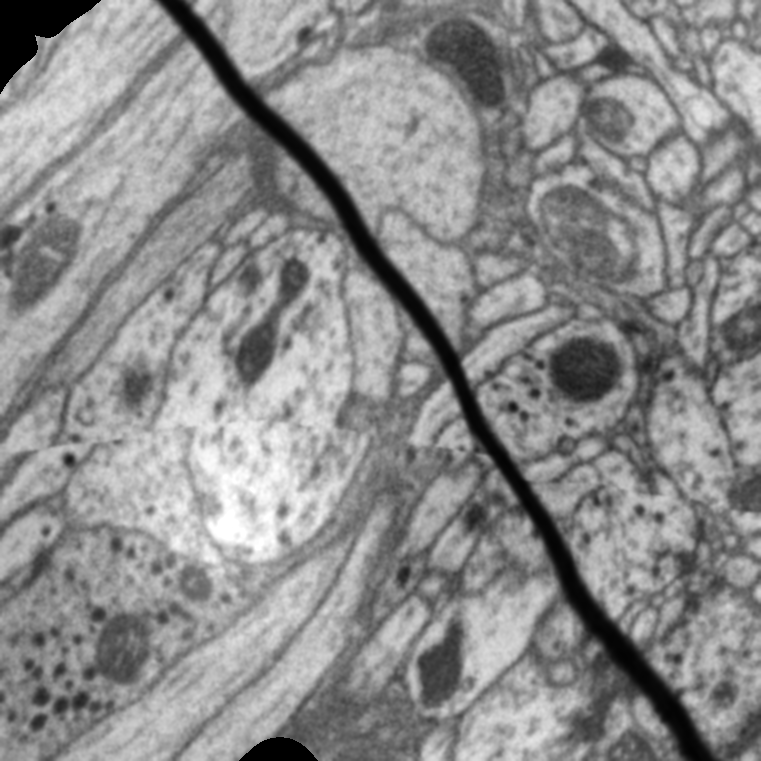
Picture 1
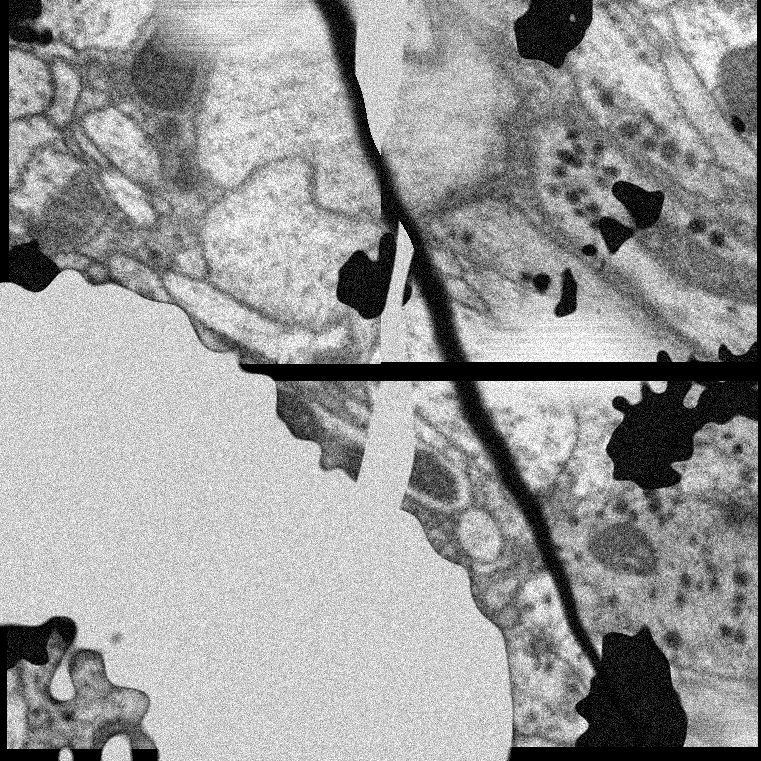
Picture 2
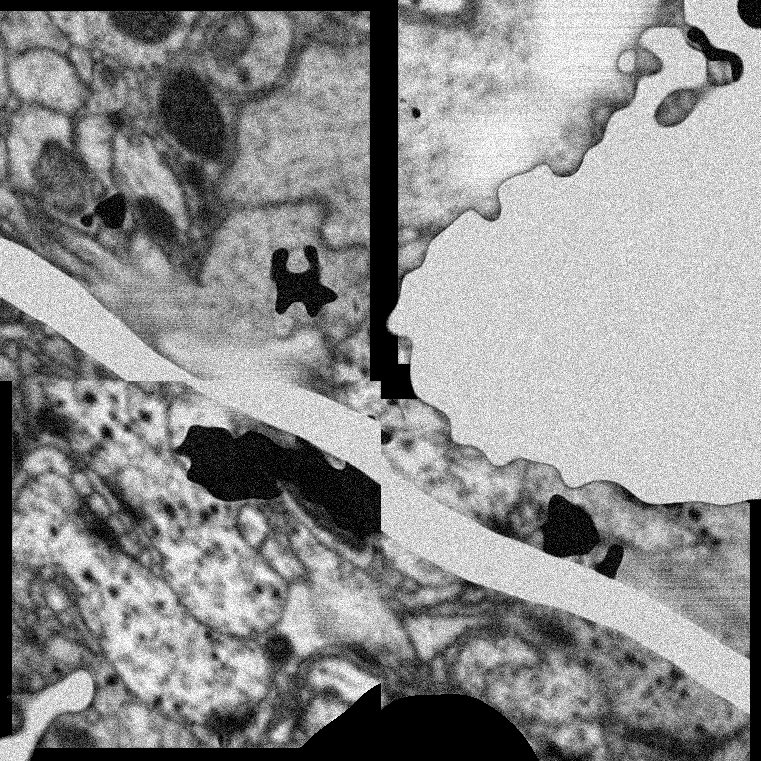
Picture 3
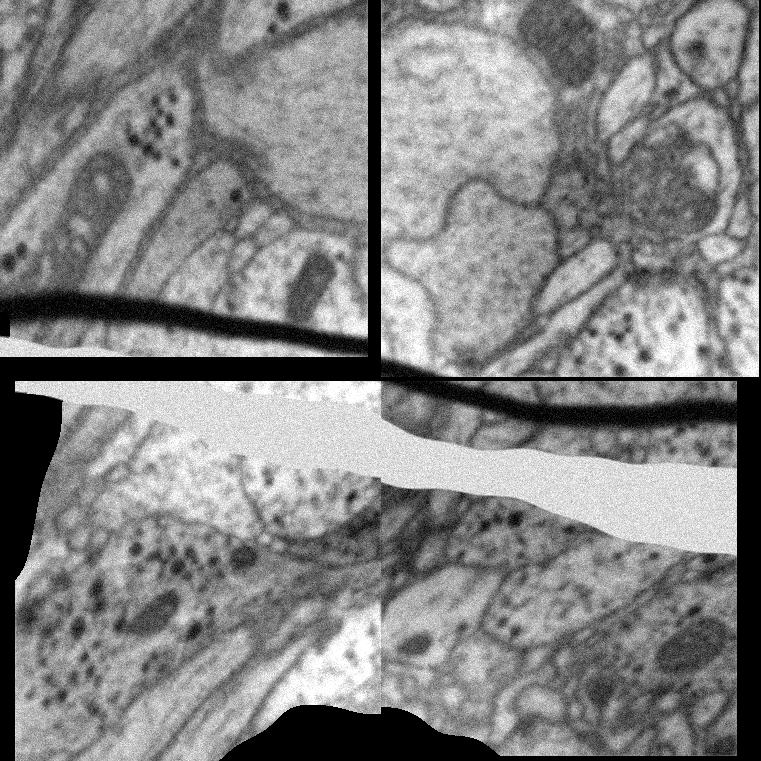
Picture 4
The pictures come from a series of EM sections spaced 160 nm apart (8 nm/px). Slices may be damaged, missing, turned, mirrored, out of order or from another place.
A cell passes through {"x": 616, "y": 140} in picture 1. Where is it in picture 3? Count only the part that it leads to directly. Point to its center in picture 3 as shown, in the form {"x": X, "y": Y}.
{"x": 39, "y": 76}

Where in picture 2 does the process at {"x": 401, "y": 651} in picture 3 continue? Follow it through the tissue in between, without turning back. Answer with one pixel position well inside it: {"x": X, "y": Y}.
{"x": 473, "y": 533}

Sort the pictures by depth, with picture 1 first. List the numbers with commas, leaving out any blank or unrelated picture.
1, 4, 2, 3

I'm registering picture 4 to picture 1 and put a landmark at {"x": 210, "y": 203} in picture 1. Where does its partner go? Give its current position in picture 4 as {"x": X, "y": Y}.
{"x": 235, "y": 174}

